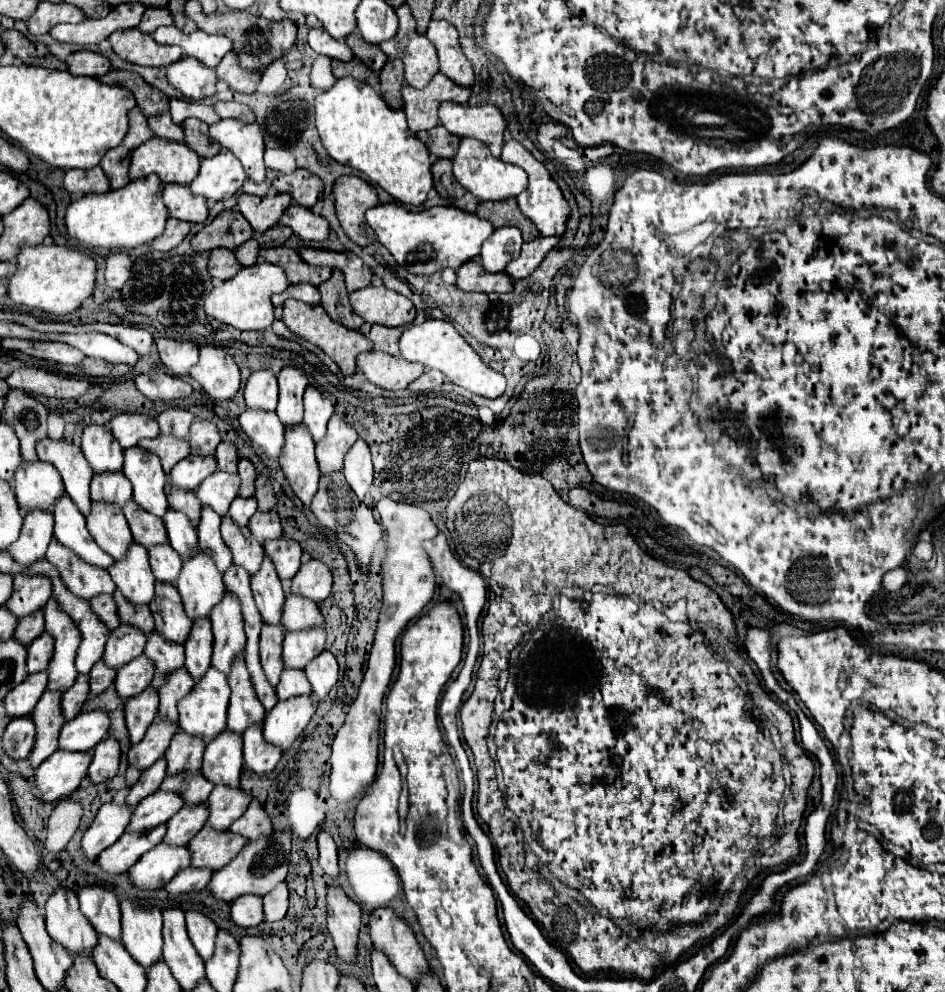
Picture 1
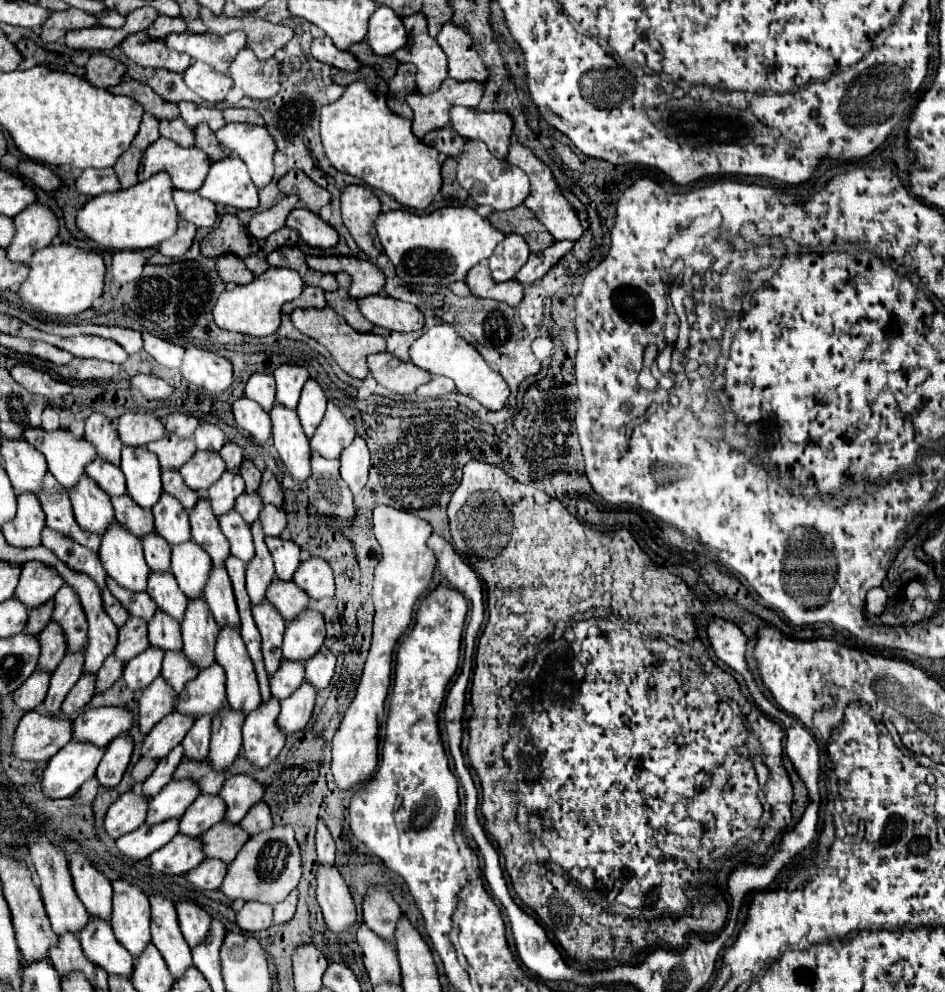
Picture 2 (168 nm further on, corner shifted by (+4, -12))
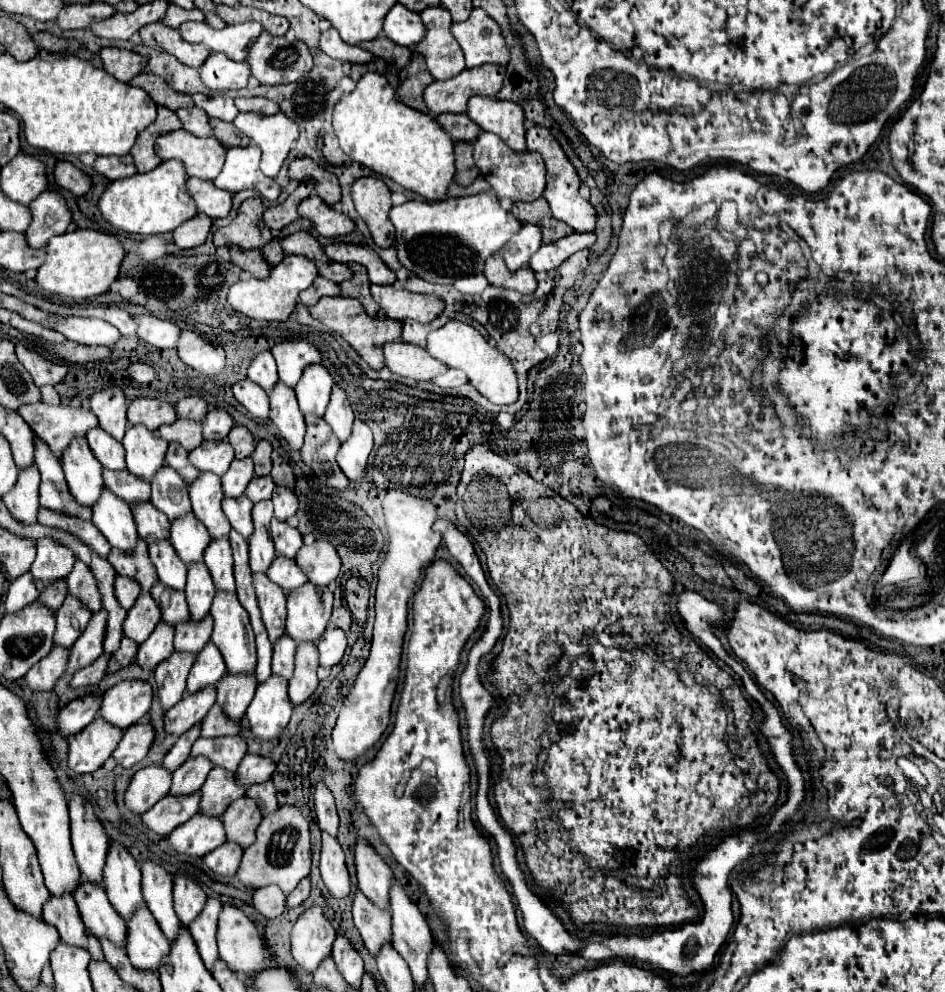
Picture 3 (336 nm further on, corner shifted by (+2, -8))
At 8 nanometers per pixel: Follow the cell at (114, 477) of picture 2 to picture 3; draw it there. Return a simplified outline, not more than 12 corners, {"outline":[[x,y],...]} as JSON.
{"outline":[[94,426],[88,444],[104,468],[124,470],[124,448]]}

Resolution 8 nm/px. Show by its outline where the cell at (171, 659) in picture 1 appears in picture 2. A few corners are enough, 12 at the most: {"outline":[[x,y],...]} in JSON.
{"outline":[[158,610],[148,622],[150,646],[182,650],[180,624]]}

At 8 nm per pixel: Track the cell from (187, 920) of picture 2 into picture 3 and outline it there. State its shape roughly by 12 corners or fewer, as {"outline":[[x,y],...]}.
{"outline":[[174,878],[174,910],[190,924],[206,894],[194,880]]}

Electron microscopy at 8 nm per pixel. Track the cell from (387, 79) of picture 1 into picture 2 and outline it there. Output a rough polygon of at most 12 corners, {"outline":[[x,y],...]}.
{"outline":[[400,64],[388,82],[388,108],[412,118],[404,98],[416,92],[412,64]]}

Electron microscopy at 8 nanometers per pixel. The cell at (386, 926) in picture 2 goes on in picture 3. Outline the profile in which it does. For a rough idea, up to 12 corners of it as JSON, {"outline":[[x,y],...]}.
{"outline":[[362,836],[354,864],[360,890],[390,908],[392,870]]}

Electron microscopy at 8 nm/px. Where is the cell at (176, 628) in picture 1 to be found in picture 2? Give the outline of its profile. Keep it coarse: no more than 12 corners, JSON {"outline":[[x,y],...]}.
{"outline":[[150,572],[148,590],[156,608],[184,620],[188,598],[170,572]]}

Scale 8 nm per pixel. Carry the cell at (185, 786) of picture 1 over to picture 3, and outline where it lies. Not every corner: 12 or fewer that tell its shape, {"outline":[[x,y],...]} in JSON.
{"outline":[[242,736],[198,738],[192,756],[236,770],[246,754]]}

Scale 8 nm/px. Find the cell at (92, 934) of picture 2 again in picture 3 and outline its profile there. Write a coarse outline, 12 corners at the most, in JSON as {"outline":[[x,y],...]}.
{"outline":[[78,884],[74,900],[96,938],[124,946],[126,920],[104,888]]}

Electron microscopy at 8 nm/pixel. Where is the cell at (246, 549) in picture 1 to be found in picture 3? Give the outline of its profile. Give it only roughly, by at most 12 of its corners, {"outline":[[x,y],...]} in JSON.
{"outline":[[248,496],[224,498],[222,510],[244,538],[254,532]]}

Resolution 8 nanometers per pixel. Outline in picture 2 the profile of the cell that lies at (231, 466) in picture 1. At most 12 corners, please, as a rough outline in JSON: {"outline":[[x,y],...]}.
{"outline":[[228,442],[220,450],[226,472],[238,472],[244,460],[240,446]]}

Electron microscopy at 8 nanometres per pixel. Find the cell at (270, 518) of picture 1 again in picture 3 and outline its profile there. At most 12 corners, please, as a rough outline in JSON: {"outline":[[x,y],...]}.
{"outline":[[276,488],[274,516],[286,520],[298,510],[292,488]]}

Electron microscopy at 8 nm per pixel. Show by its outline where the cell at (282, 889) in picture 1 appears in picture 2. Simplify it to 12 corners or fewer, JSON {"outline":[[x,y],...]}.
{"outline":[[298,892],[274,906],[274,924],[284,924],[294,916]]}

